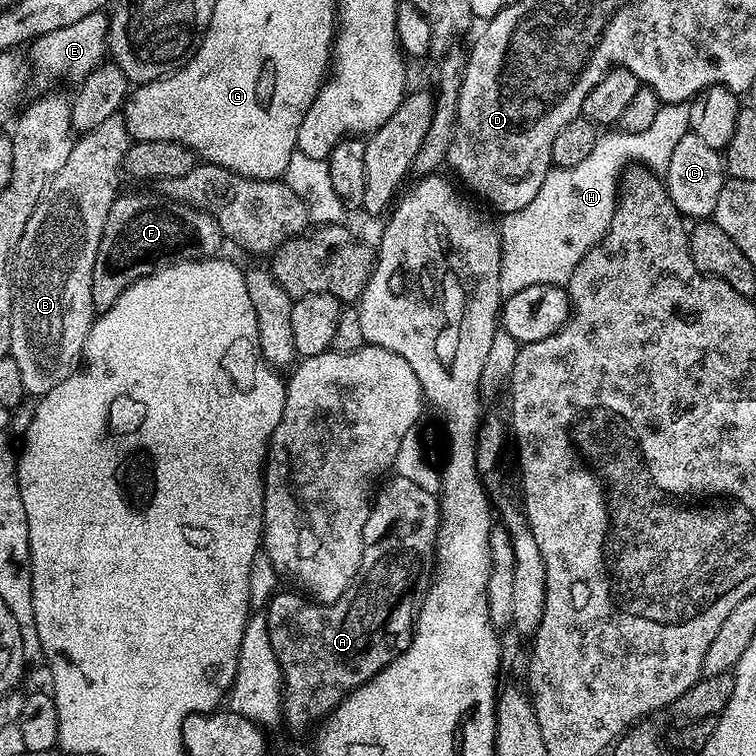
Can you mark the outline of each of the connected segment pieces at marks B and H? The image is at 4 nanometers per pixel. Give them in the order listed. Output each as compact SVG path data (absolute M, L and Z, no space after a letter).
M119 115L85 132L73 143L70 158L42 190L30 222L12 253L12 309L9 353L22 374L29 397L39 398L54 390L77 371L84 344L92 329L92 271L102 242L130 137Z
M661 103L654 122L642 134L608 130L600 134L597 144L576 166L553 166L542 182L542 190L534 194L534 202L514 210L499 221L500 294L507 298L526 286L535 284L567 285L574 266L600 243L612 221L618 199L622 173L635 162L653 173L663 173L670 166L670 154L690 131L690 110L687 103Z

